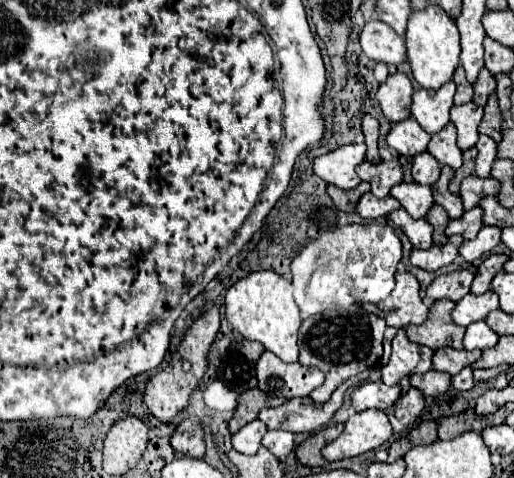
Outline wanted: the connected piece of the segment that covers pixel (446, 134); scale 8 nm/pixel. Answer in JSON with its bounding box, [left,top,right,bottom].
[427,124,463,170]

